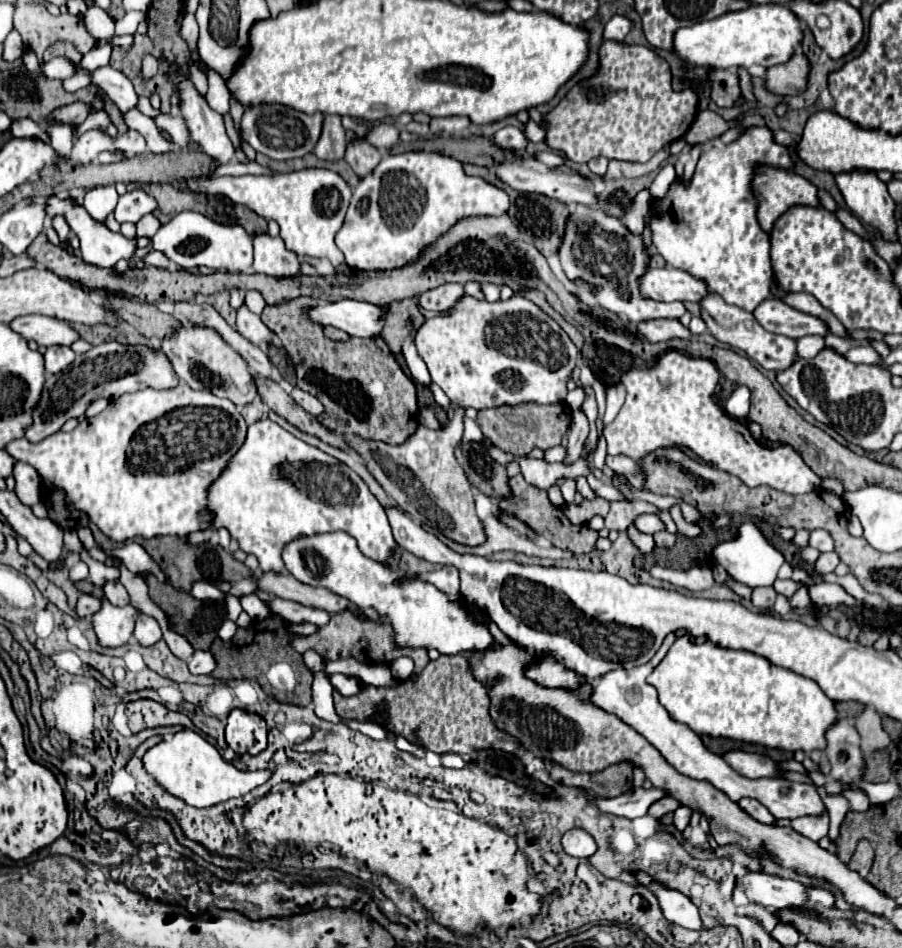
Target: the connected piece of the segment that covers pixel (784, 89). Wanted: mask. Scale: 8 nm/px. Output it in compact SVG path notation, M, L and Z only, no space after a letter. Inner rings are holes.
M793 51L791 59L787 63L775 65L767 69L767 79L765 87L773 95L797 95L805 89L809 75L809 61L807 57L799 51Z

